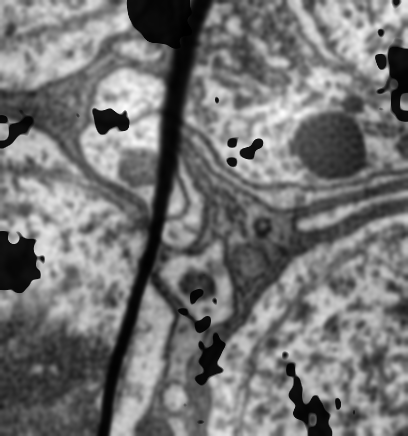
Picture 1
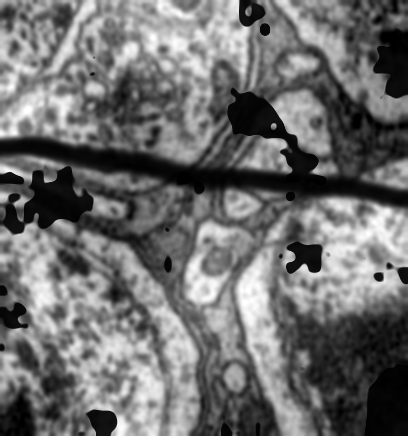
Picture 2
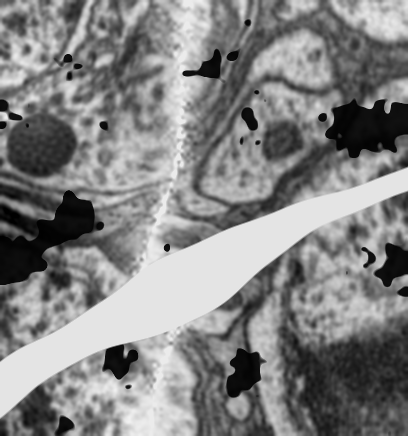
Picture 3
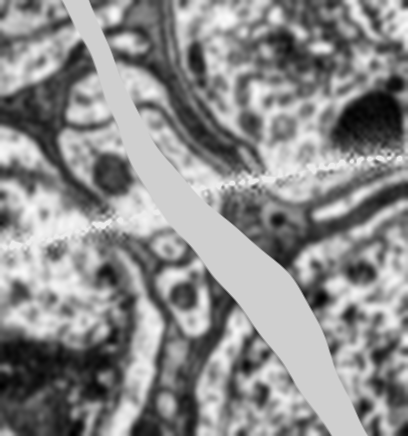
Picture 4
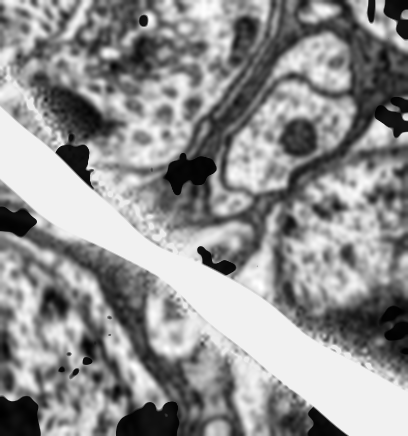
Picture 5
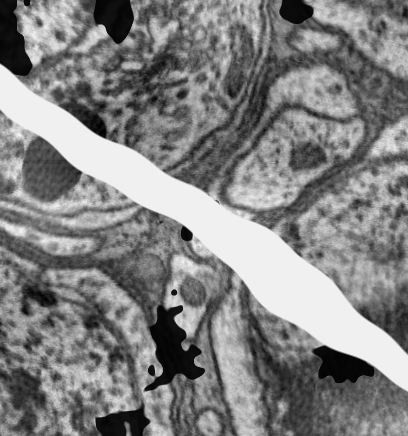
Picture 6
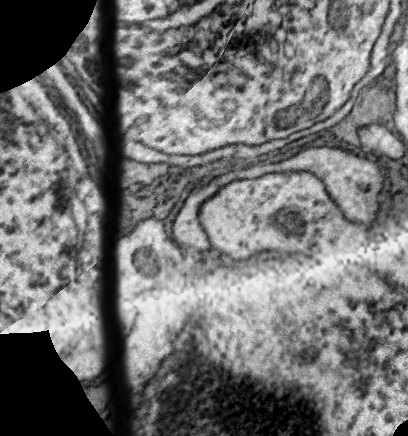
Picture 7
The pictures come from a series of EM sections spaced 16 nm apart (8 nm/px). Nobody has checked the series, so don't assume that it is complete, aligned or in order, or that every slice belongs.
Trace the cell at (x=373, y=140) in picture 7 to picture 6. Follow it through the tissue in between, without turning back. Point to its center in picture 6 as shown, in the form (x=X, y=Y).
(x=309, y=41)

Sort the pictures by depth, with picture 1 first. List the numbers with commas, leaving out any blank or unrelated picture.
1, 4, 5, 2, 3, 6, 7

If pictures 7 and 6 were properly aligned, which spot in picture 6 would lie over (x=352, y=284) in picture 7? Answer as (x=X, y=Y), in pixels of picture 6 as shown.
(x=384, y=178)

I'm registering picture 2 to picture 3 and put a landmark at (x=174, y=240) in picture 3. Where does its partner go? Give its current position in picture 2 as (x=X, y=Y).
(x=212, y=264)

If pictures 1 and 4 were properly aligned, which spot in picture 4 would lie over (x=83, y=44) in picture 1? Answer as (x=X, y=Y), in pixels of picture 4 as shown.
(x=54, y=52)

